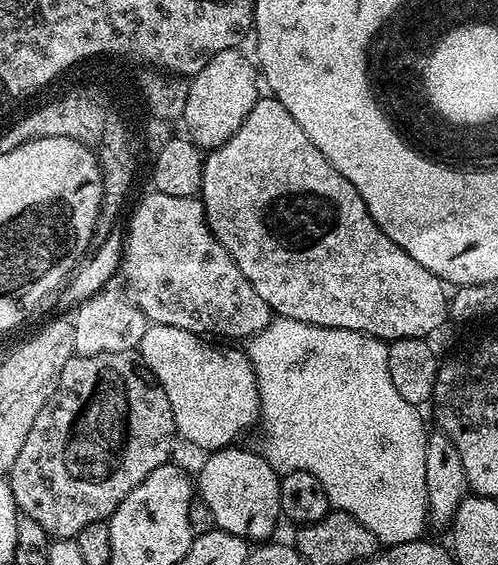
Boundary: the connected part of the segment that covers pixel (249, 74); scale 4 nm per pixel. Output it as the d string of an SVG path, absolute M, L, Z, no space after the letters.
M237 48L218 52L202 72L198 72L189 81L189 92L186 96L185 112L182 117L187 137L193 146L204 152L211 152L230 140L234 132L246 120L254 104L262 97L262 86L258 81L258 70L253 59Z

